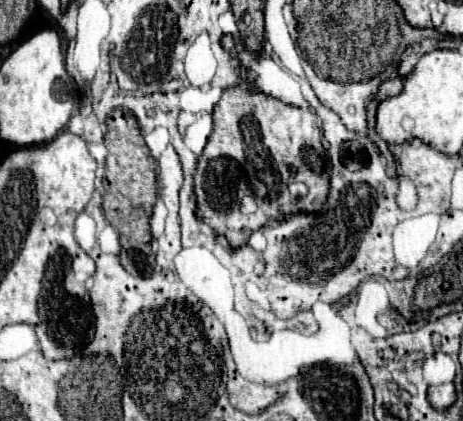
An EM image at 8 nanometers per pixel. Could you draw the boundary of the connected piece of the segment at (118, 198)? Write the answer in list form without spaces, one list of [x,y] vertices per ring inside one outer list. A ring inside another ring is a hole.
[[[117,109],[107,119],[105,145],[109,155],[105,159],[105,179],[103,179],[103,211],[109,223],[121,233],[121,263],[131,275],[151,273],[155,257],[151,253],[151,231],[149,231],[149,215],[157,197],[157,179],[155,179],[155,161],[149,155],[149,147],[145,145],[137,119],[133,113]],[[133,205],[141,205],[145,215],[133,217]]]

